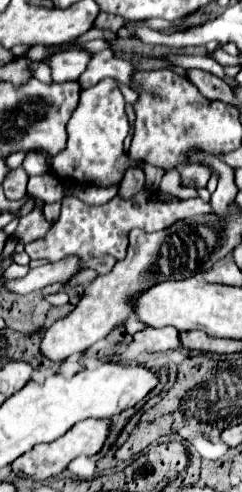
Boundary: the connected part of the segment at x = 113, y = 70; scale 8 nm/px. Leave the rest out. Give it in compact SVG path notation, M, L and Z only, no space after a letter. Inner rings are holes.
M103 50L103 52L93 54L93 60L89 62L87 70L79 76L77 82L81 84L81 90L85 90L103 78L117 78L117 80L129 84L131 76L133 76L133 68L129 62L115 58L113 52L109 52L109 50Z

